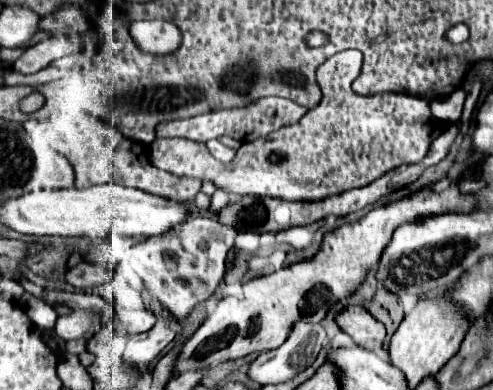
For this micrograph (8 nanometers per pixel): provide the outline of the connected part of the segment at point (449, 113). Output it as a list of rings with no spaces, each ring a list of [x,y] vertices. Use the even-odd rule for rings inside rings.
[[[456,89],[456,93],[452,93],[452,97],[430,101],[432,115],[442,123],[456,123],[462,115],[464,97],[466,97],[466,93],[462,89]]]

